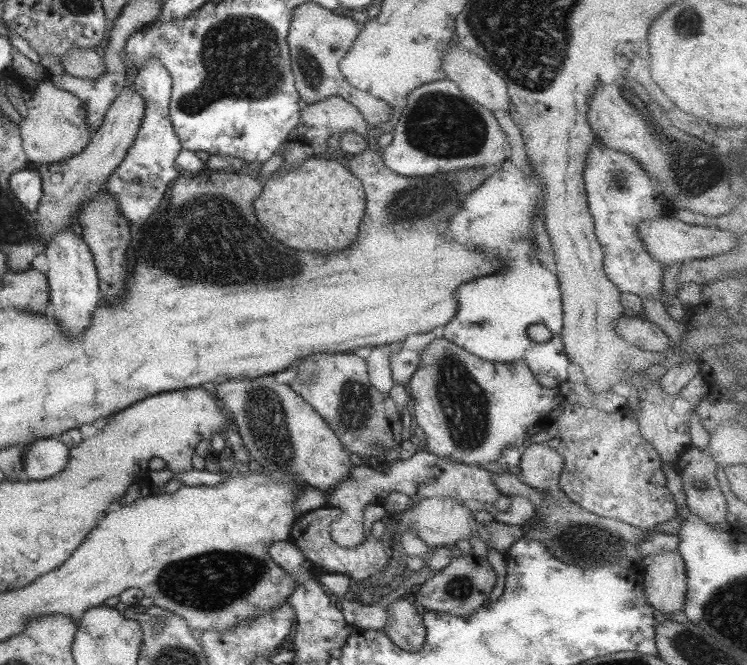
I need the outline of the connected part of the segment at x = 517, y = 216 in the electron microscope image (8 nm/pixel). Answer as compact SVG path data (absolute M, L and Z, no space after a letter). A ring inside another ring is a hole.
M506 165L490 170L491 174L487 172L485 180L473 188L457 206L455 214L447 218L443 230L445 238L471 246L477 252L495 254L501 268L455 288L457 310L454 318L443 325L440 338L489 362L523 360L541 386L553 388L566 380L569 360L561 338L562 303L558 280L541 266L531 244L533 212L536 206L542 208L544 201L542 180L535 172L525 176L511 172L511 168ZM529 324L543 324L551 332L550 340L545 343L531 341L525 333Z

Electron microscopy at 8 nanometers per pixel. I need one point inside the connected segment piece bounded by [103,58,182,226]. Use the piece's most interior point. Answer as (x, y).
(139, 183)

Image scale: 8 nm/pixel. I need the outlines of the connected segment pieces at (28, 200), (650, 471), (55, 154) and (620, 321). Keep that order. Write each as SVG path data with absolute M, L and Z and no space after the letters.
M28 169L16 170L9 175L8 187L20 207L35 216L42 193L39 173Z
M625 398L625 404L621 404L615 412L605 412L605 410L601 410L599 406L595 406L595 404L582 404L581 406L579 405L569 405L565 404L563 405L563 412L560 412L560 415L556 418L556 422L554 423L554 426L556 426L559 430L559 444L558 447L556 448L557 452L563 456L563 462L562 462L562 469L559 472L558 476L558 481L556 482L559 485L559 490L573 503L575 503L577 506L580 506L583 510L585 510L587 513L592 513L593 515L603 517L603 518L608 518L608 519L615 519L621 522L624 522L625 524L628 524L629 526L634 526L635 528L638 528L639 530L651 530L652 528L655 528L657 524L663 524L663 522L667 522L667 520L673 520L677 516L676 512L676 505L675 501L673 501L673 497L671 496L671 493L669 493L669 490L665 487L665 477L663 475L663 472L660 468L660 458L658 457L657 451L643 438L641 438L641 435L639 434L639 429L636 428L637 424L635 422L635 419L633 419L635 414L633 411L630 409L629 405L626 403L626 398Z
M43 80L30 90L30 99L26 102L27 115L18 124L22 149L26 159L32 164L52 164L79 154L90 141L90 126L87 124L86 109L82 102L67 91L55 88L48 80Z
M621 315L614 322L616 335L625 342L636 346L639 350L662 353L668 349L668 338L648 320L637 316Z

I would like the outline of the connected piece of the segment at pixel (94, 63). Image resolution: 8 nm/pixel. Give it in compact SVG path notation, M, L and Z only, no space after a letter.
M72 48L66 50L59 59L62 70L69 76L95 79L105 72L100 50Z

